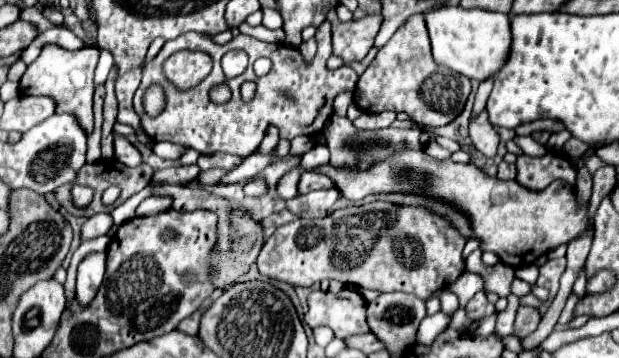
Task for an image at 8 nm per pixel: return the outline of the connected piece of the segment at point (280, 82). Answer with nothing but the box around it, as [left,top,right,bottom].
[134,22,358,158]

